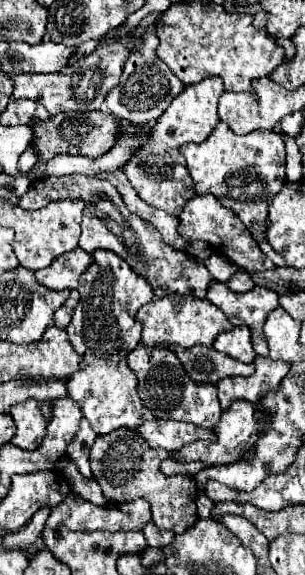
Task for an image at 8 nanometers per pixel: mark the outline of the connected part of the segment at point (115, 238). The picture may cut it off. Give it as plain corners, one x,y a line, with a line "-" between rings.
83,174
45,176
31,182
27,194
19,200
19,206
23,210
39,210
47,206
49,202
63,200
63,198
69,198
69,200
81,198
85,202
83,222
81,222
83,234
79,238
79,248
83,248
85,252
105,248
123,256
125,262
151,284
155,298
163,298
167,294
193,294
197,298
205,298
207,288
213,280
205,264
193,262
185,252
167,246
161,240
159,230
155,230
151,222
143,222
143,218
139,218
137,214
131,214
121,194
109,180
89,178

